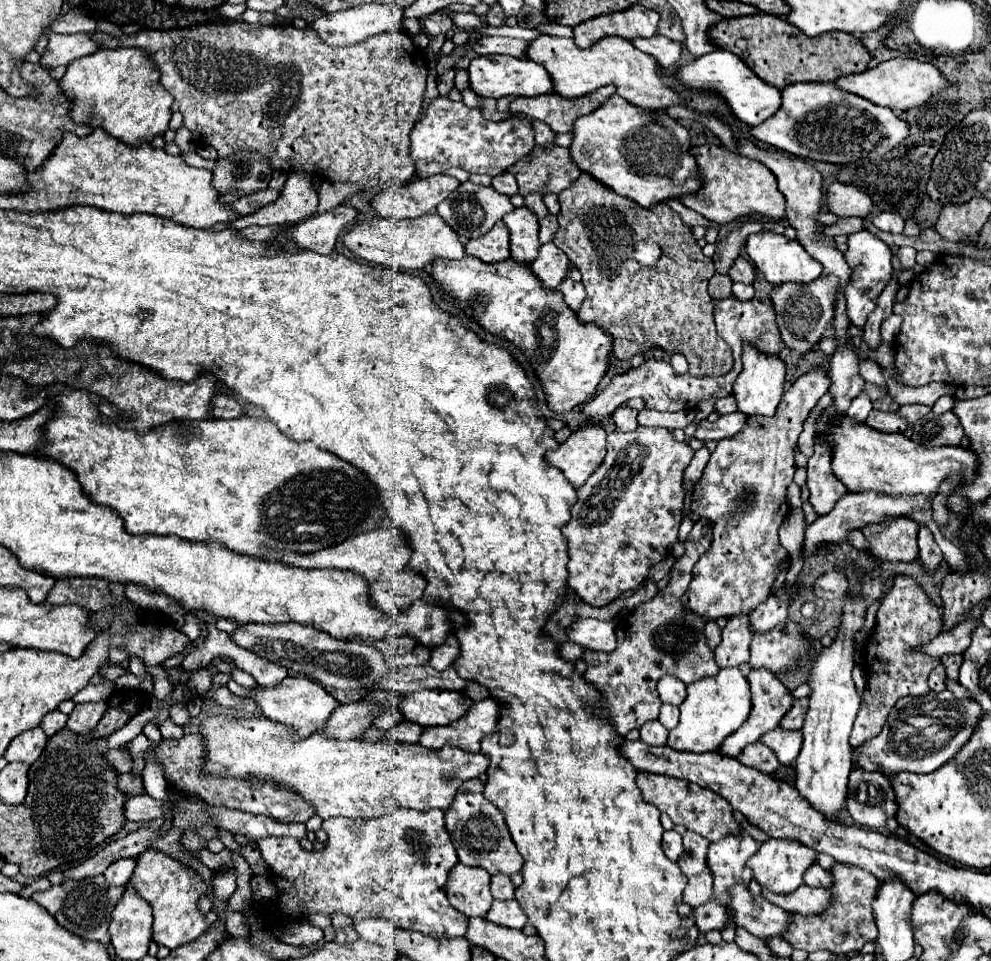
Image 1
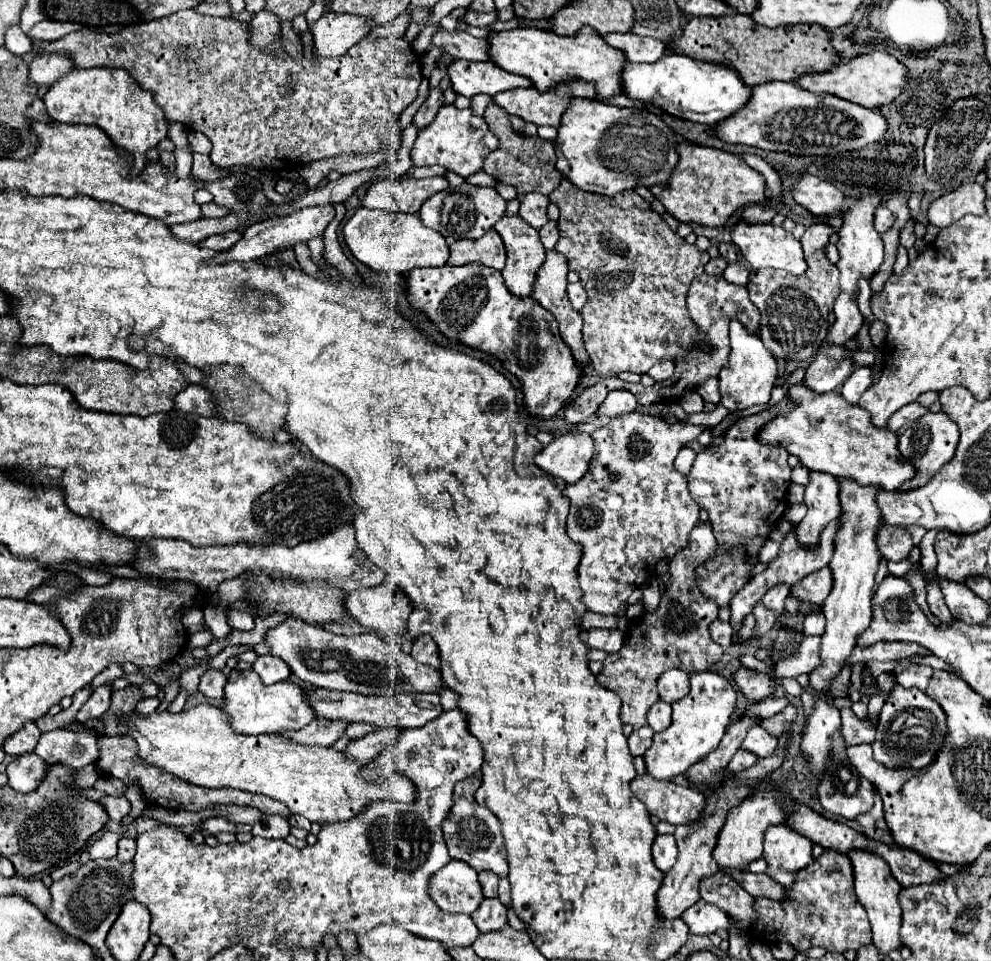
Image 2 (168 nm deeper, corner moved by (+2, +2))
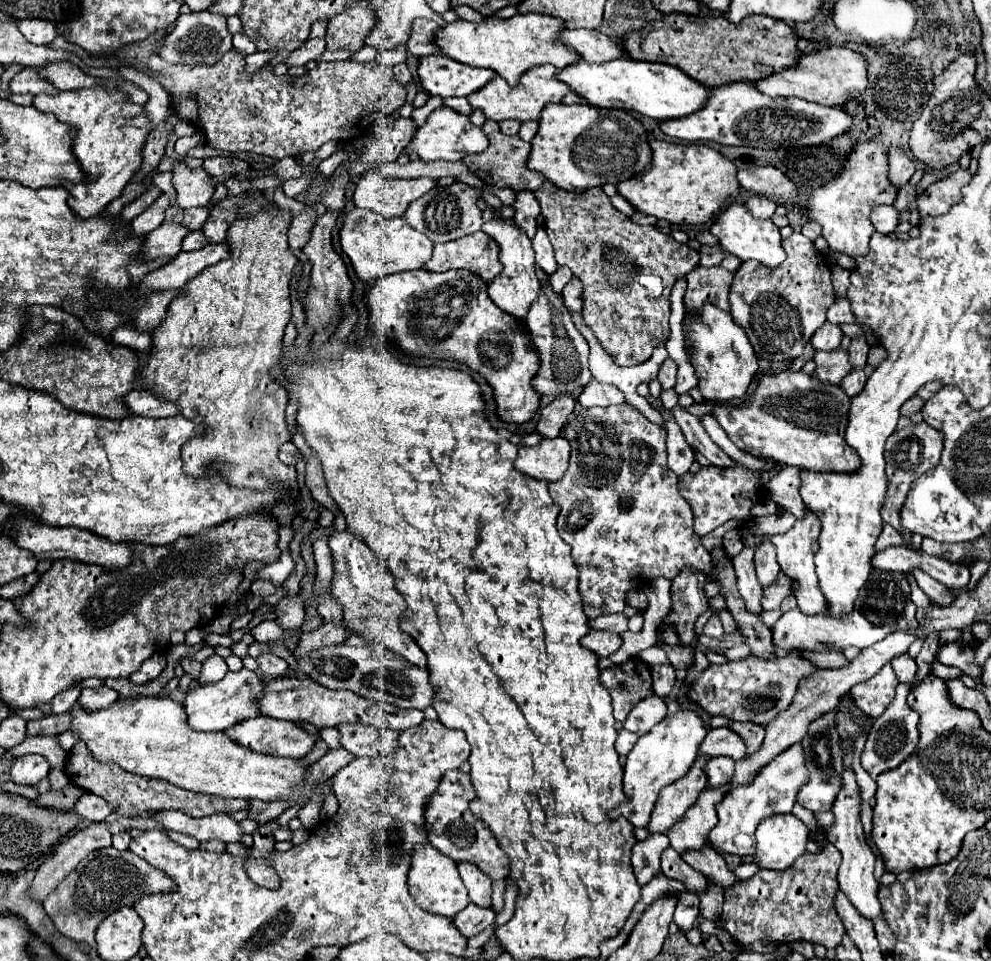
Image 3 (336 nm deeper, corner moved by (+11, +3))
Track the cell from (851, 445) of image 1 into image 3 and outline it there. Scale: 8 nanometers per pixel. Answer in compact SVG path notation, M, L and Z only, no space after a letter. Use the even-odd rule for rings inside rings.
M781 371L771 375L759 375L757 389L751 399L743 399L737 405L725 403L715 405L711 415L729 435L729 439L741 449L759 459L771 459L779 465L793 465L809 471L839 471L853 473L859 467L859 457L845 443L845 427L849 413L849 397L839 385L825 385L825 381L817 381L813 375L801 371Z

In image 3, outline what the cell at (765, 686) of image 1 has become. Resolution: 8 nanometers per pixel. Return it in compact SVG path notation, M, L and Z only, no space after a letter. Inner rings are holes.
M697 757L693 767L685 777L667 785L655 803L651 821L647 825L649 833L667 833L683 815L685 811L697 801L699 793L707 787L707 777L703 773L705 763L709 757Z

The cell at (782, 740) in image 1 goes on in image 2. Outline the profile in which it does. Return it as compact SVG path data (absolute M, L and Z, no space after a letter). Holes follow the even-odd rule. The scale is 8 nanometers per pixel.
M752 726L748 730L746 740L742 742L742 748L758 754L760 758L766 758L766 756L774 754L774 750L778 748L778 738L774 738L772 734L766 734L766 730L762 730L762 726Z

